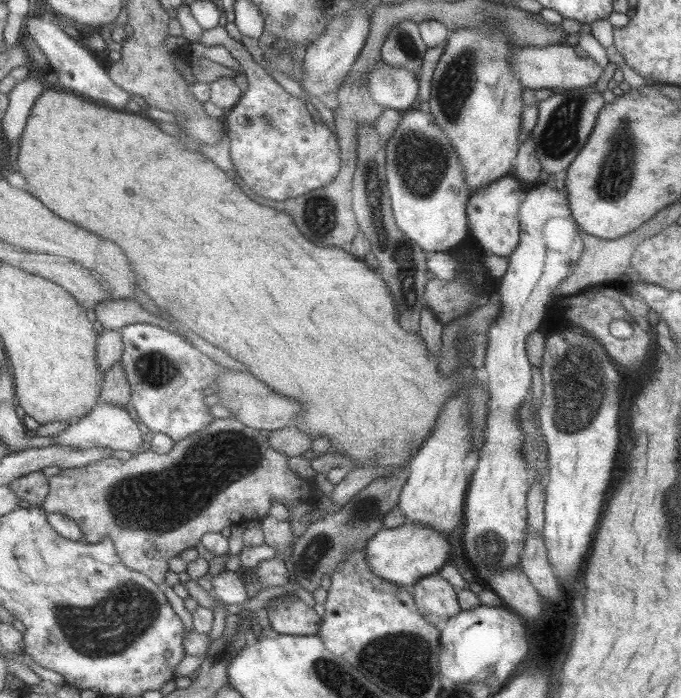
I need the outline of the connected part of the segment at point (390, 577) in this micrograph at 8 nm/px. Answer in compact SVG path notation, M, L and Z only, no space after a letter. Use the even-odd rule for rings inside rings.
M404 523L382 528L374 534L365 548L369 569L383 581L400 586L413 585L422 577L433 575L448 562L452 552L450 535L420 523Z

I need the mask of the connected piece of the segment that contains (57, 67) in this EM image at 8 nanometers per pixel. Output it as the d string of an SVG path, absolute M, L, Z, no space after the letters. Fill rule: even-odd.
M28 15L25 20L25 33L31 35L36 44L46 54L49 65L47 72L56 72L59 76L56 86L66 89L74 94L92 99L97 103L115 109L126 110L126 104L131 98L130 93L112 82L108 73L108 67L101 62L98 54L85 46L69 34L64 32L56 20Z

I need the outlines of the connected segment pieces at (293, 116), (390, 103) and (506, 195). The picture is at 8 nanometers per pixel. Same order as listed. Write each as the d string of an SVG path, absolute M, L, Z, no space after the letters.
M224 24L216 28L203 29L197 40L204 46L225 46L231 55L242 65L249 87L243 92L242 98L230 109L228 114L228 138L231 146L231 159L240 178L260 196L272 200L286 200L306 194L311 190L330 184L341 167L339 141L324 122L316 123L306 109L306 102L288 93L264 68L253 67L254 60L243 43L234 40L225 29Z
M384 60L368 73L365 81L373 99L386 108L407 111L418 98L419 73L390 67Z
M510 172L505 177L491 182L487 187L474 191L469 196L466 214L468 214L470 232L478 240L484 253L508 259L518 246L521 233L520 206L522 206L528 189L514 176L514 172Z

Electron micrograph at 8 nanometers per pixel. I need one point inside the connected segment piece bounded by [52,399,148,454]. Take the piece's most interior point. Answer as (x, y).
(107, 426)

